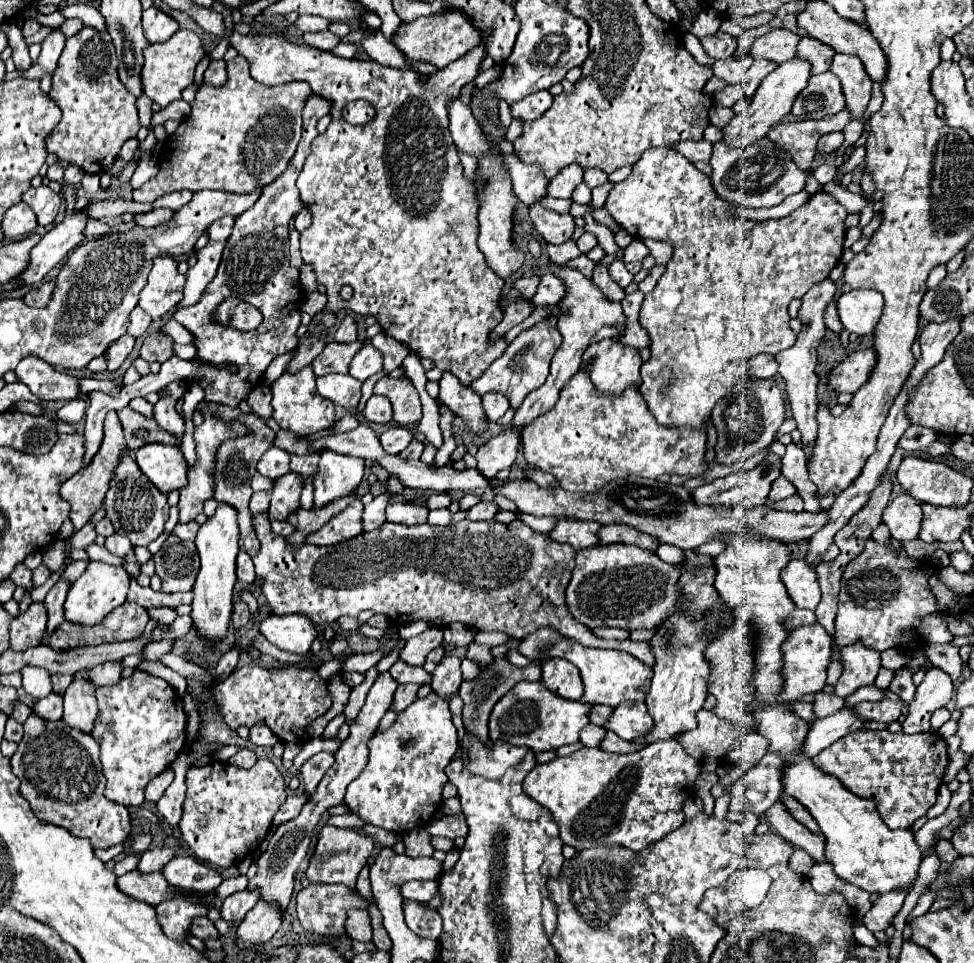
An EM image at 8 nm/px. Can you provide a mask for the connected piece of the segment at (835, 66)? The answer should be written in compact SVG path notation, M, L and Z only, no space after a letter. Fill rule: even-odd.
M834 54L828 70L840 78L840 84L846 96L846 108L852 112L856 120L862 118L870 100L872 80L866 74L860 58L850 54Z

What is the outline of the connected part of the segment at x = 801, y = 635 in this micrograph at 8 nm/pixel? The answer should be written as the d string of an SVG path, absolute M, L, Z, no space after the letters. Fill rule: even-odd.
M820 624L800 626L792 630L782 644L782 656L784 656L784 666L780 674L784 676L784 688L778 698L780 704L796 702L804 694L816 694L826 686L826 668L832 656L832 638Z

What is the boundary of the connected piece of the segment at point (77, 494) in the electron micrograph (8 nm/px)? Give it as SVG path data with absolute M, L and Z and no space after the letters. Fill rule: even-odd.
M110 412L106 416L106 420L104 420L104 440L102 440L100 452L96 452L96 456L92 458L92 464L88 464L84 470L76 472L72 478L68 478L62 484L62 490L60 490L60 496L64 500L68 500L70 506L72 506L70 520L74 524L74 530L80 530L92 518L92 514L100 508L100 504L102 504L102 500L104 500L104 496L108 492L108 484L112 482L116 464L120 464L120 458L122 458L124 450L128 450L128 446L126 446L126 440L124 440L124 432L122 432L118 414Z

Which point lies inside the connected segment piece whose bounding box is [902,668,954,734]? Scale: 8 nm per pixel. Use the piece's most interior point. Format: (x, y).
(936, 689)

